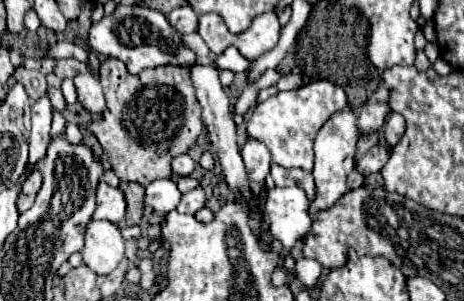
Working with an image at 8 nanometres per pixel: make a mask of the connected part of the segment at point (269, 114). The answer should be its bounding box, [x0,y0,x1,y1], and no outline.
[247,81,347,169]

